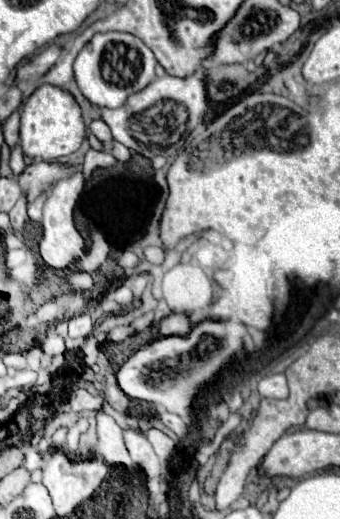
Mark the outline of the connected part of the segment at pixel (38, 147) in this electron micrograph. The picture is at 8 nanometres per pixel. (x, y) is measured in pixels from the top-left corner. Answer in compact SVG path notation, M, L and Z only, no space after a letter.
M43 83L39 85L31 97L23 105L21 113L21 147L27 157L43 159L43 161L57 161L65 155L77 151L85 139L85 123L81 117L81 107L77 105L75 97L55 85Z

